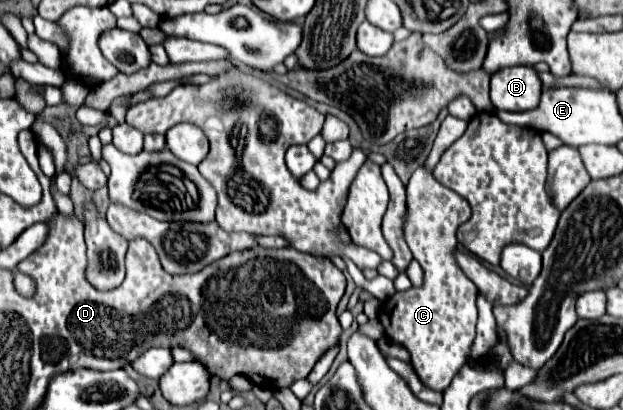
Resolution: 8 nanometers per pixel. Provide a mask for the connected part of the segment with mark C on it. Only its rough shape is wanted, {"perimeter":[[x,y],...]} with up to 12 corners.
{"perimeter":[[424,167],[404,239],[422,287],[378,319],[442,392],[476,335],[478,289],[454,259],[470,205]]}

